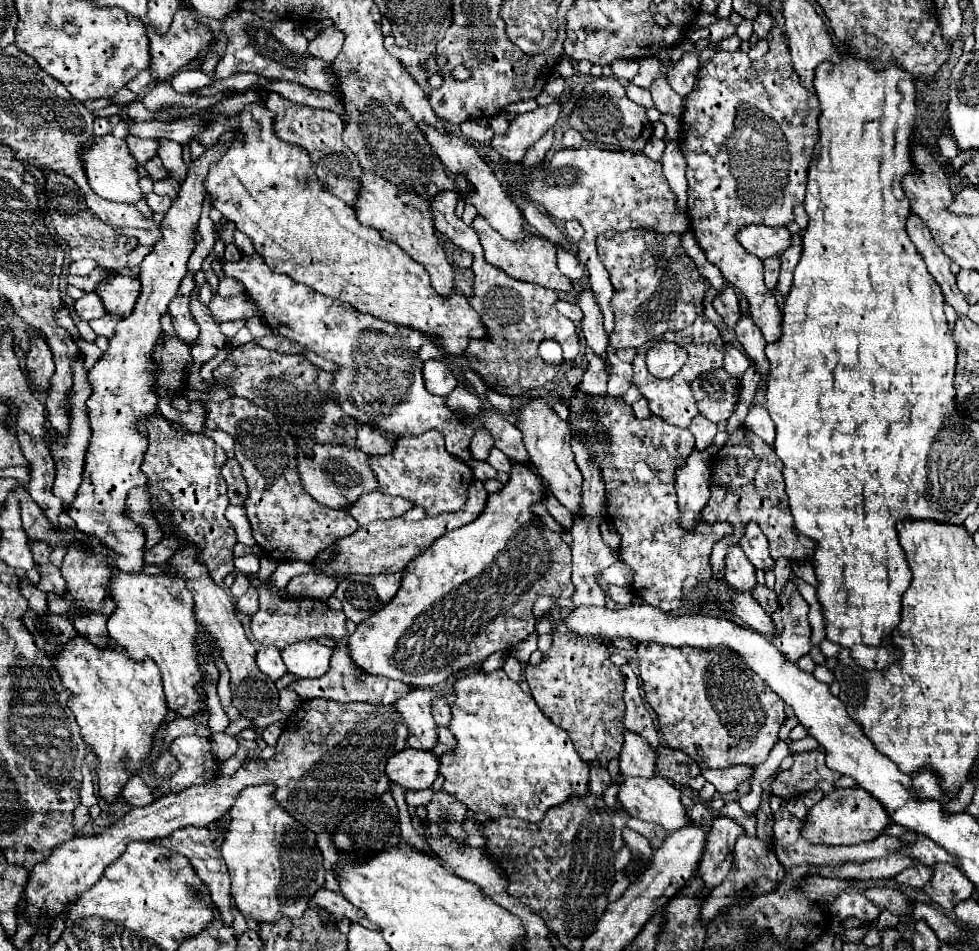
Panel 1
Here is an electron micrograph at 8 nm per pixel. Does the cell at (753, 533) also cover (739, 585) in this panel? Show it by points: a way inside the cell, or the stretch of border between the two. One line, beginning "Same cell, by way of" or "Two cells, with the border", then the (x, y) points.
Two cells, with the border (739, 546), (757, 570)

